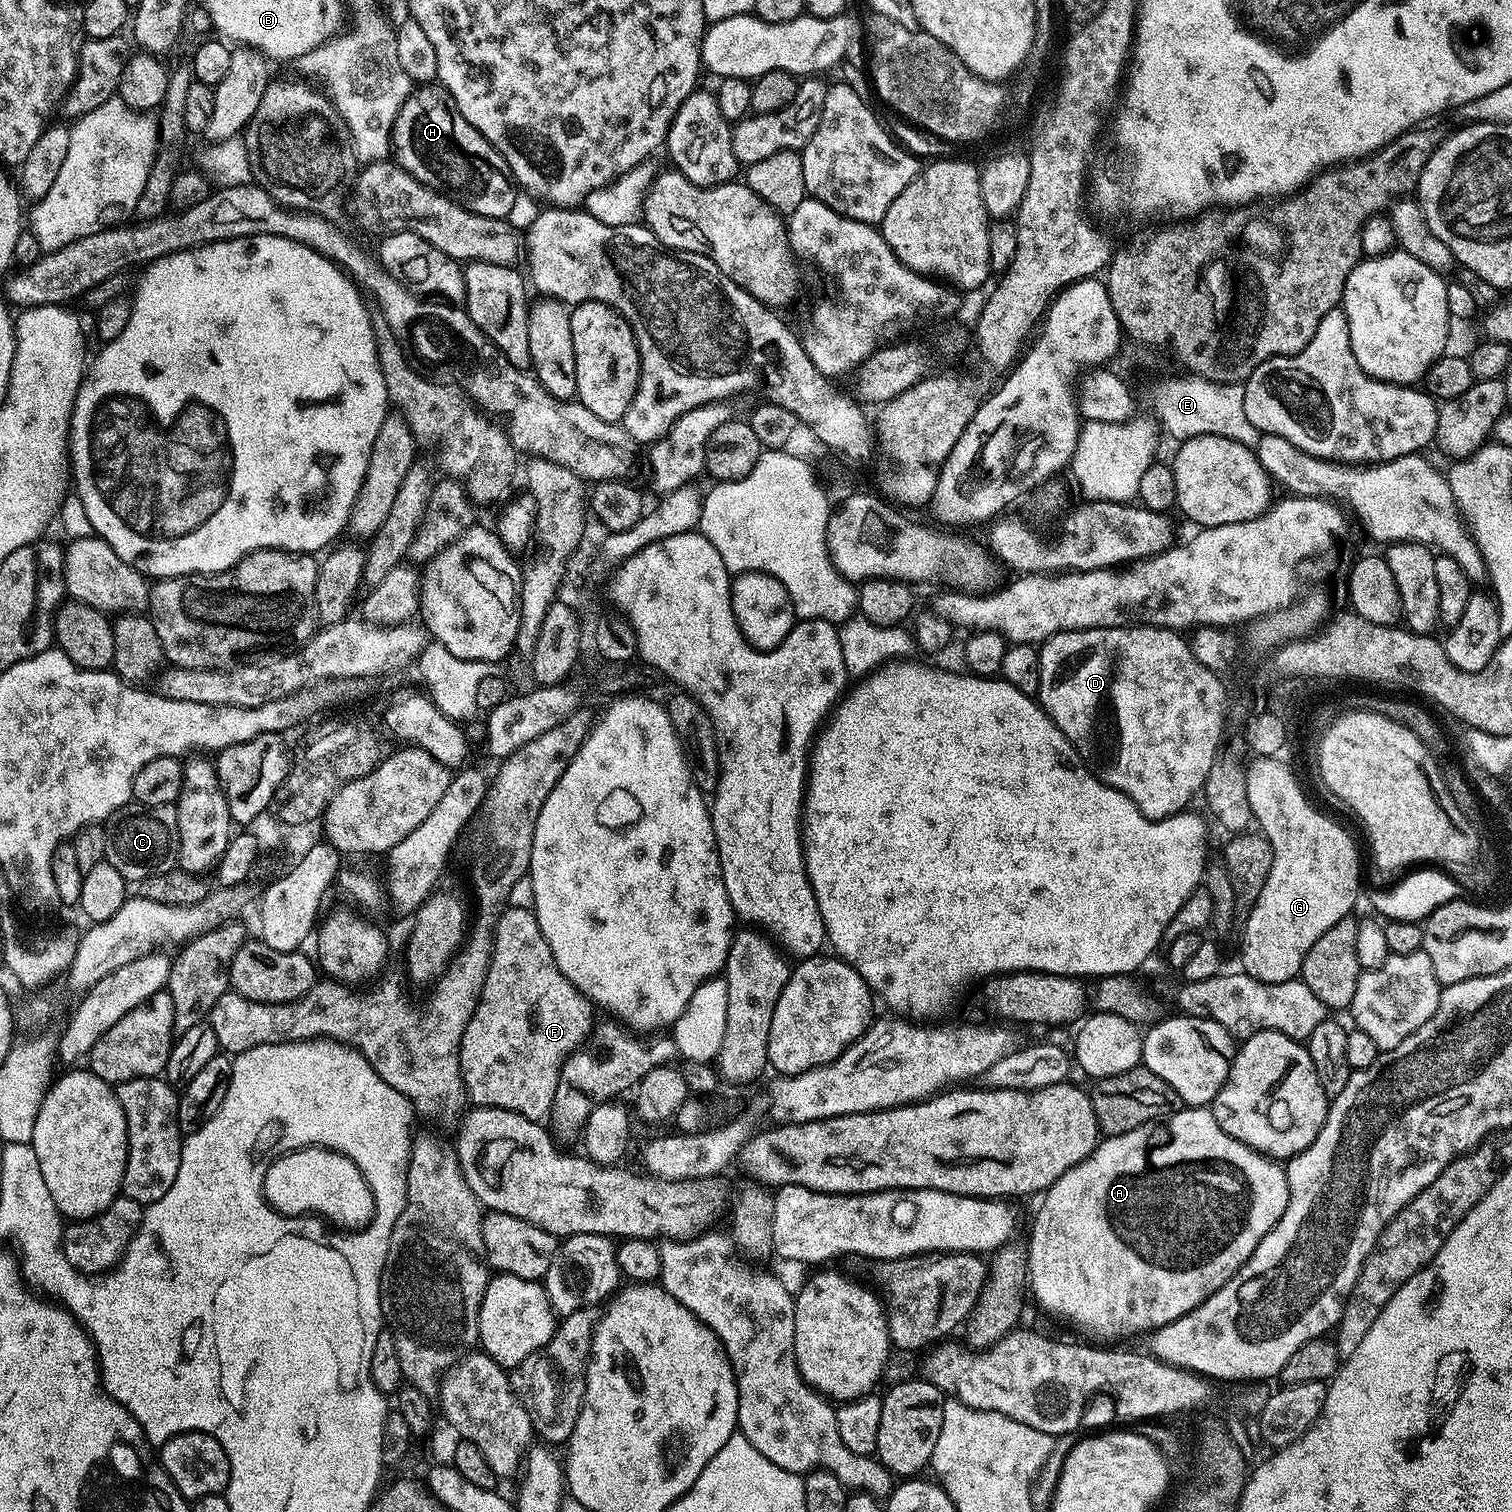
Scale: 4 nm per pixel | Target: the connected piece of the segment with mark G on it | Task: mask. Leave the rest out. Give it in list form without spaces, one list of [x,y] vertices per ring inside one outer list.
[[[1264,792],[1257,800],[1255,797],[1254,820],[1255,823],[1256,820],[1260,823],[1259,831],[1268,839],[1272,847],[1272,865],[1270,866],[1270,874],[1266,878],[1266,886],[1262,886],[1262,894],[1258,894],[1258,902],[1254,902],[1250,914],[1243,917],[1244,941],[1240,944],[1240,960],[1244,963],[1242,968],[1247,975],[1267,984],[1277,984],[1297,979],[1302,962],[1306,958],[1306,950],[1310,950],[1310,946],[1314,946],[1314,942],[1318,942],[1318,938],[1322,938],[1322,934],[1326,934],[1326,930],[1330,930],[1330,926],[1334,926],[1334,922],[1345,919],[1351,913],[1348,911],[1355,906],[1356,895],[1360,892],[1360,852],[1356,849],[1351,834],[1338,821],[1323,816],[1300,792]]]

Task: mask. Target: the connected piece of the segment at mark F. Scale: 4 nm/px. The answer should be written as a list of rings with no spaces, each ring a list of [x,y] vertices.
[[[505,907],[496,923],[492,957],[480,1000],[460,1043],[460,1069],[469,1101],[478,1108],[505,1108],[522,1114],[527,1120],[543,1121],[551,1113],[562,1066],[587,1044],[594,1031],[592,1012],[592,1001],[572,985],[562,970],[558,970],[558,962],[554,962],[554,954],[542,934],[542,926],[538,926],[535,911]]]

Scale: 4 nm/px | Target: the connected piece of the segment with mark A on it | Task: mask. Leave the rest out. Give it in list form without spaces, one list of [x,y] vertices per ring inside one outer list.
[[[1191,1106],[1181,1107],[1180,1111],[1173,1112],[1163,1122],[1153,1122],[1151,1124],[1143,1124],[1140,1128],[1130,1130],[1126,1134],[1118,1134],[1117,1136],[1109,1136],[1101,1139],[1097,1143],[1096,1149],[1089,1154],[1085,1160],[1078,1162],[1078,1166],[1074,1166],[1070,1170],[1066,1170],[1066,1174],[1062,1174],[1062,1178],[1058,1178],[1043,1193],[1044,1201],[1040,1204],[1040,1209],[1036,1212],[1036,1221],[1032,1224],[1032,1237],[1026,1240],[1028,1245],[1028,1270],[1030,1273],[1030,1292],[1036,1295],[1036,1300],[1049,1312],[1052,1316],[1057,1316],[1060,1320],[1065,1320],[1068,1324],[1073,1324],[1080,1332],[1085,1332],[1088,1337],[1096,1342],[1112,1342],[1108,1340],[1120,1340],[1123,1336],[1136,1336],[1139,1332],[1151,1334],[1157,1328],[1166,1326],[1170,1322],[1174,1322],[1178,1318],[1182,1318],[1190,1310],[1194,1310],[1202,1302],[1206,1302],[1216,1293],[1222,1286],[1226,1286],[1226,1282],[1236,1272],[1240,1271],[1248,1259],[1250,1254],[1254,1254],[1254,1250],[1258,1246],[1258,1242],[1262,1242],[1262,1238],[1266,1238],[1266,1234],[1270,1234],[1270,1230],[1278,1222],[1278,1218],[1282,1218],[1282,1210],[1286,1210],[1286,1202],[1288,1201],[1288,1183],[1286,1182],[1286,1174],[1284,1168],[1270,1156],[1264,1156],[1260,1152],[1255,1152],[1250,1146],[1246,1146],[1242,1142],[1238,1142],[1238,1138],[1230,1138],[1230,1134],[1226,1134],[1222,1130],[1222,1126],[1218,1126],[1218,1122],[1214,1118],[1214,1114],[1207,1107],[1193,1108]]]

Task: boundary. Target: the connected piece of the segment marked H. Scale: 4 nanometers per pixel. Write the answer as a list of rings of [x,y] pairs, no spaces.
[[[439,83],[413,87],[402,110],[398,110],[398,118],[392,127],[391,151],[394,153],[395,163],[405,168],[414,179],[448,196],[467,212],[502,220],[509,215],[508,207],[516,200],[515,192],[518,192],[518,188],[509,173],[508,163],[484,135],[474,130],[474,126],[470,126],[466,118],[462,118],[454,98],[450,98],[448,91],[440,87]]]

